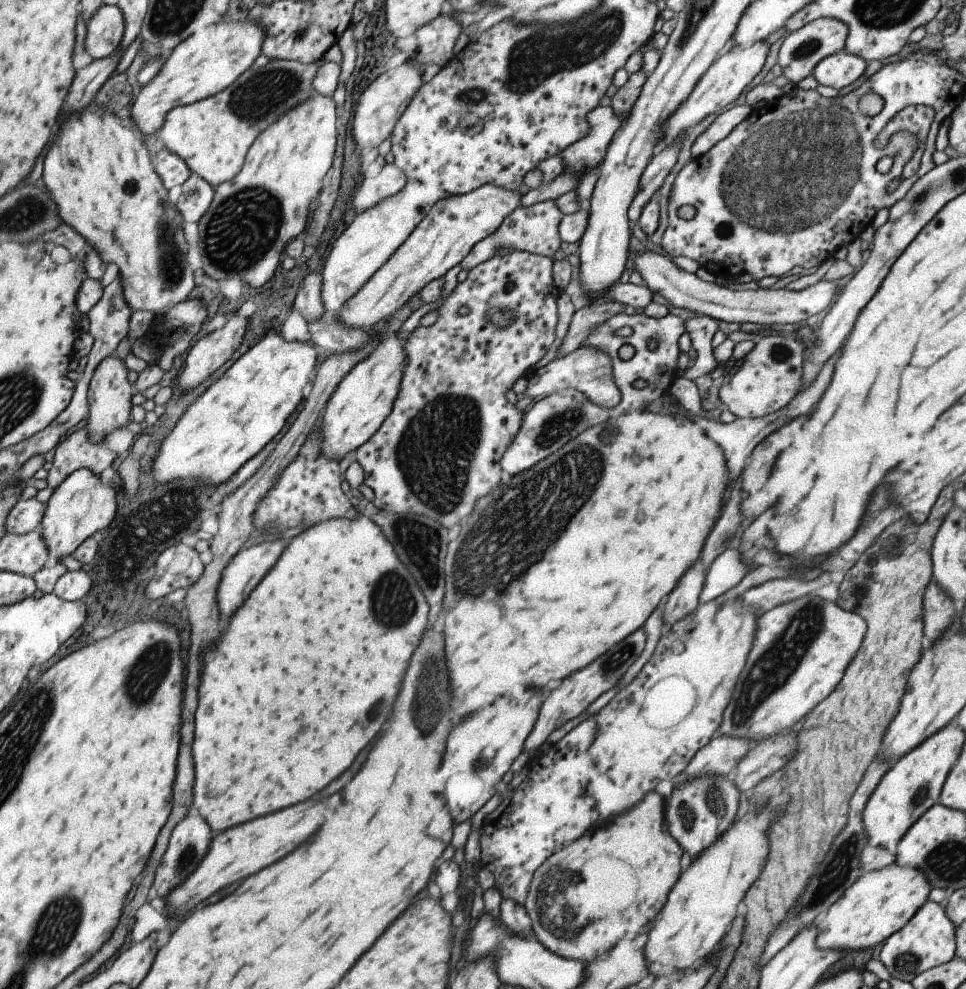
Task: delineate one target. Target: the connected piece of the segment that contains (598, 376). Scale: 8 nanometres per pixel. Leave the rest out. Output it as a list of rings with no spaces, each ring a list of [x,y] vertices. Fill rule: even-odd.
[[[581,344],[570,353],[557,357],[543,368],[531,372],[527,377],[527,386],[523,394],[531,398],[543,398],[563,389],[578,390],[592,405],[606,409],[614,407],[620,401],[620,392],[612,379],[610,358],[602,350],[589,345]]]

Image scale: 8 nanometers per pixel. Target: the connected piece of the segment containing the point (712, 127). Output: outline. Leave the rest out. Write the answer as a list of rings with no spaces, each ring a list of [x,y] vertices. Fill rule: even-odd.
[[[745,104],[721,110],[713,122],[692,141],[690,147],[692,158],[705,154],[714,144],[723,140],[739,122],[747,118],[750,112],[751,107]]]

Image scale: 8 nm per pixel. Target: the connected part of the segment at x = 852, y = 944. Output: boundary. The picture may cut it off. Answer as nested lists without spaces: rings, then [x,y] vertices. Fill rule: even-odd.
[[[895,861],[891,864],[888,864],[886,867],[883,867],[879,870],[872,870],[869,872],[861,872],[859,878],[851,885],[845,892],[837,899],[829,908],[827,912],[820,917],[816,922],[816,939],[815,946],[820,949],[839,949],[842,952],[847,952],[847,950],[859,950],[861,948],[877,948],[888,936],[891,936],[896,930],[899,930],[912,916],[913,913],[920,907],[923,906],[923,903],[927,901],[927,895],[931,890],[932,886],[929,884],[925,875],[921,872],[921,870],[910,867],[910,866],[899,866]]]

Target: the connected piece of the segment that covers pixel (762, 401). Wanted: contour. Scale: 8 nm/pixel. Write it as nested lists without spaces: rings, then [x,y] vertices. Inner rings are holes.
[[[764,336],[718,379],[718,397],[736,417],[762,417],[785,406],[802,388],[804,346],[797,338]]]

